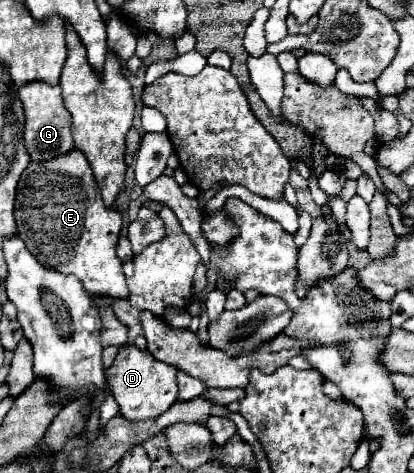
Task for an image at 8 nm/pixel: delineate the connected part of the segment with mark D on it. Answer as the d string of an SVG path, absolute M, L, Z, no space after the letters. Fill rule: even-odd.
M136 345L118 349L112 365L106 369L106 379L112 397L120 407L122 417L130 421L144 421L158 417L176 401L178 395L176 369L172 365L164 365L156 361L150 353L140 351Z

